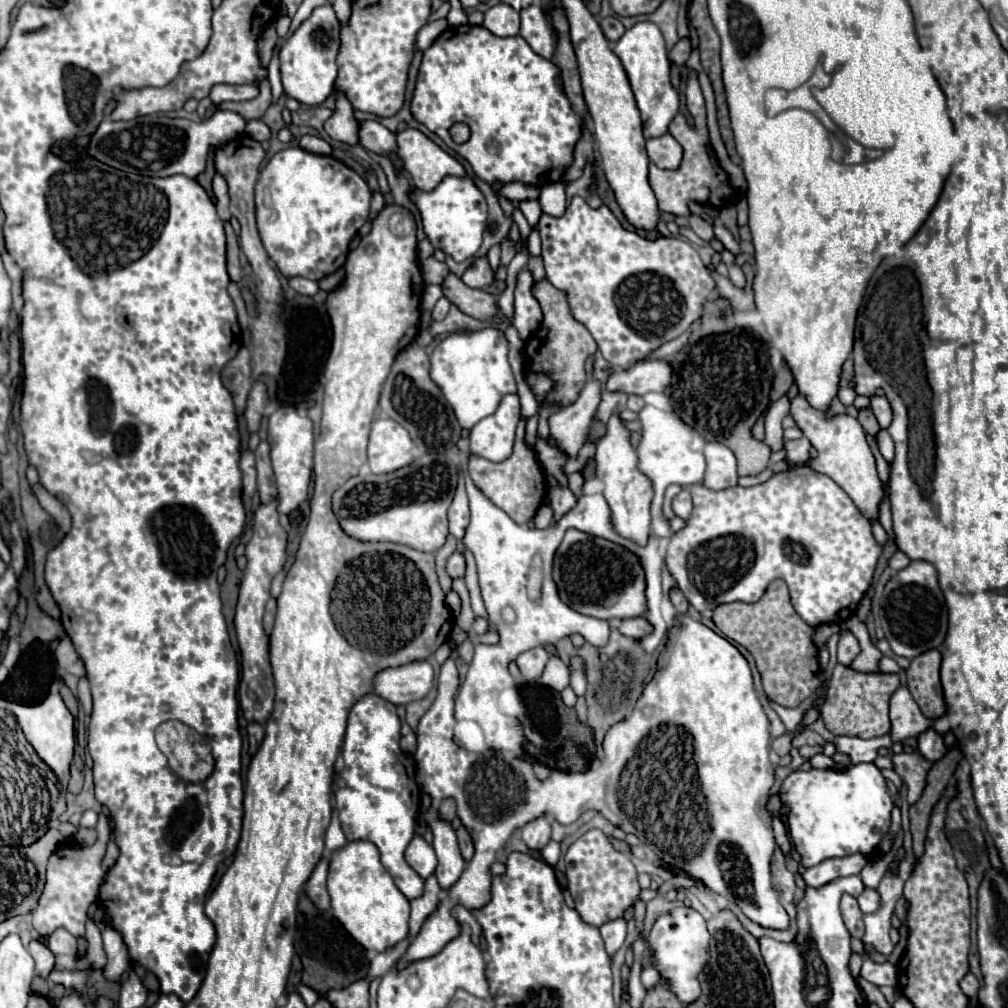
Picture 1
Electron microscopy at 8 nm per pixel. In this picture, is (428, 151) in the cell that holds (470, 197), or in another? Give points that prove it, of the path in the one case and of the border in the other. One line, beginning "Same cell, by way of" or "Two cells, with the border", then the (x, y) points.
Two cells, with the border (413, 188), (419, 189), (420, 191), (432, 192), (446, 177), (454, 176), (460, 178), (467, 176)

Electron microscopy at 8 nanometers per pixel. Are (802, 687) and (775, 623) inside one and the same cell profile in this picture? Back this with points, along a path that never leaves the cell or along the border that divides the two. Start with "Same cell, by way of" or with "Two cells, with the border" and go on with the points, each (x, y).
Same cell, by way of (800, 685), (788, 645)

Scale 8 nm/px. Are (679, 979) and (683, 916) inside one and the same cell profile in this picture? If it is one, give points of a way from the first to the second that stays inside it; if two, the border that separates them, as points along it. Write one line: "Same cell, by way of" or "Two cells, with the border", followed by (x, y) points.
Same cell, by way of (679, 948)

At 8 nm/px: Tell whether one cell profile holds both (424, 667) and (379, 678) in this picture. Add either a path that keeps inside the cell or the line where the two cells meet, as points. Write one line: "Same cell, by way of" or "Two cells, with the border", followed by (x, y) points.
Same cell, by way of (402, 673)

